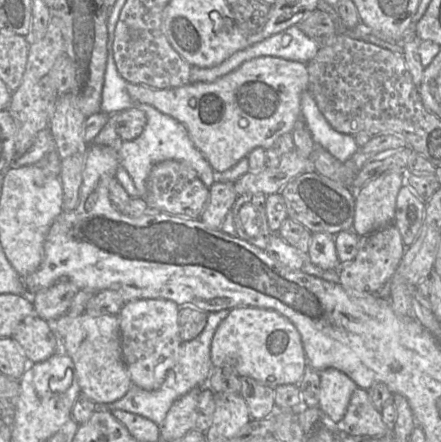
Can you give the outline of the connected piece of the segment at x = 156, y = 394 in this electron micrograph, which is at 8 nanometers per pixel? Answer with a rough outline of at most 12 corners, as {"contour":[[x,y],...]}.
{"contour":[[228,309],[207,314],[196,338],[181,344],[159,388],[132,385],[96,410],[123,410],[161,424],[178,398],[207,387],[211,341]]}

